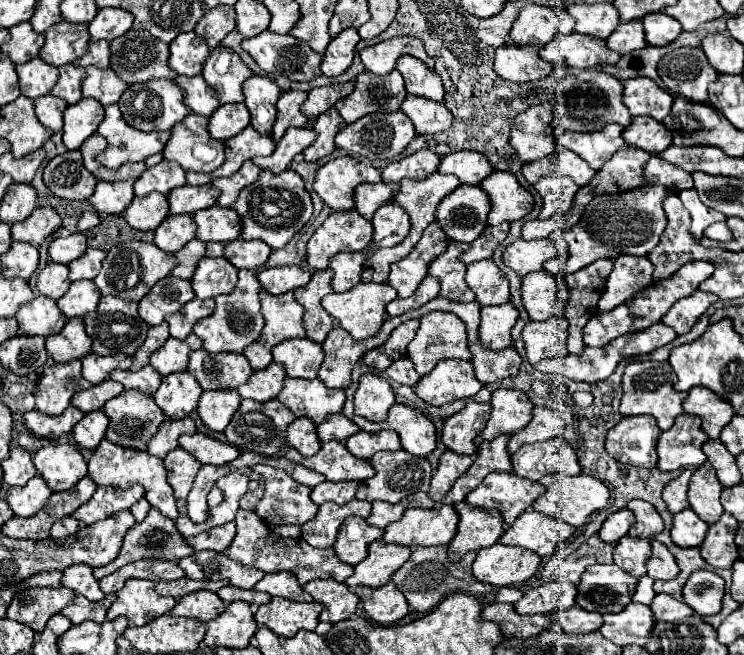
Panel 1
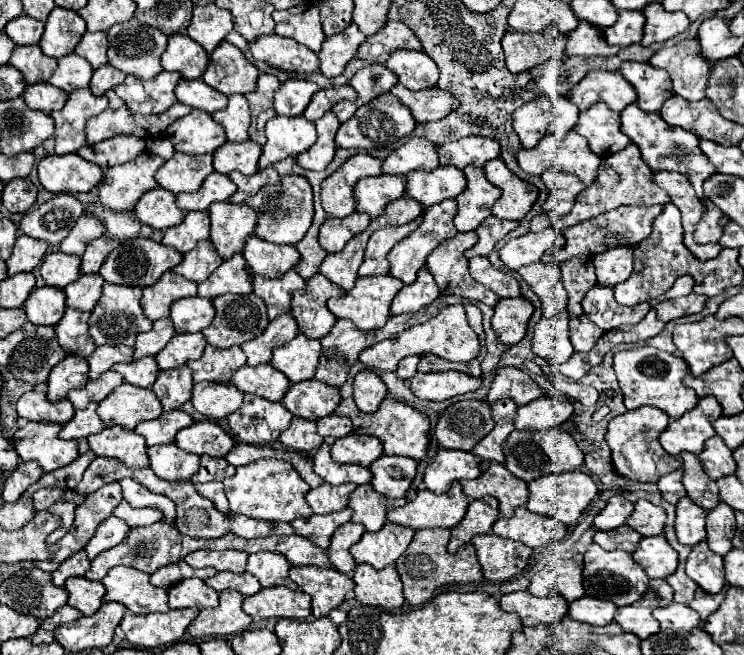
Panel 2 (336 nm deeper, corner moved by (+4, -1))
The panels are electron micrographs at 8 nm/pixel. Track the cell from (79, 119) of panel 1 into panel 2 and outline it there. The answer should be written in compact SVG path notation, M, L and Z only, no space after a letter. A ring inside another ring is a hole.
M88 88L76 90L68 94L68 102L62 110L54 110L50 116L56 124L56 154L78 152L84 146L84 126L90 116L96 116L108 108L108 100L104 96L92 96Z

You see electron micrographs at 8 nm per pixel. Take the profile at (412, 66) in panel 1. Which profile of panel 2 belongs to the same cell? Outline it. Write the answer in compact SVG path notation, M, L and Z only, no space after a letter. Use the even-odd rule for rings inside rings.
M394 50L386 68L398 74L398 82L408 90L426 90L438 82L438 68L426 52Z

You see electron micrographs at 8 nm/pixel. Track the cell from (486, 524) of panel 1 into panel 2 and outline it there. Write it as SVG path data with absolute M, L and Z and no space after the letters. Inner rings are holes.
M484 496L480 500L472 500L466 516L460 524L452 528L448 552L454 554L462 544L468 544L472 536L476 534L486 534L498 520L498 502L492 496Z

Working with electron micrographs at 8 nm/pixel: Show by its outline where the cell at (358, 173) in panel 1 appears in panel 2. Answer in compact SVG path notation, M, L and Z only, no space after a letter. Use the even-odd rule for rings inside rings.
M356 154L346 160L334 174L322 182L322 206L328 216L346 218L356 210L352 202L352 186L364 176L380 176L382 160L368 154Z

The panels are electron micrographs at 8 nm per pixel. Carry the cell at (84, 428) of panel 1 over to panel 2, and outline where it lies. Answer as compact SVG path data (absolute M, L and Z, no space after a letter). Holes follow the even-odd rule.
M92 402L88 408L84 410L76 410L74 418L62 426L60 430L60 438L62 440L78 440L78 438L86 438L90 434L96 434L96 432L102 432L106 426L102 424L102 420L98 418L96 414L96 408L98 404Z

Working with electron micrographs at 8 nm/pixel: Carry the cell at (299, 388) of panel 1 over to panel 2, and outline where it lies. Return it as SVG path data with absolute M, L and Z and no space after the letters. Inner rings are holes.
M318 380L292 384L282 400L282 404L294 416L304 418L304 420L314 420L314 422L332 414L338 402L340 402L338 388L332 388Z

